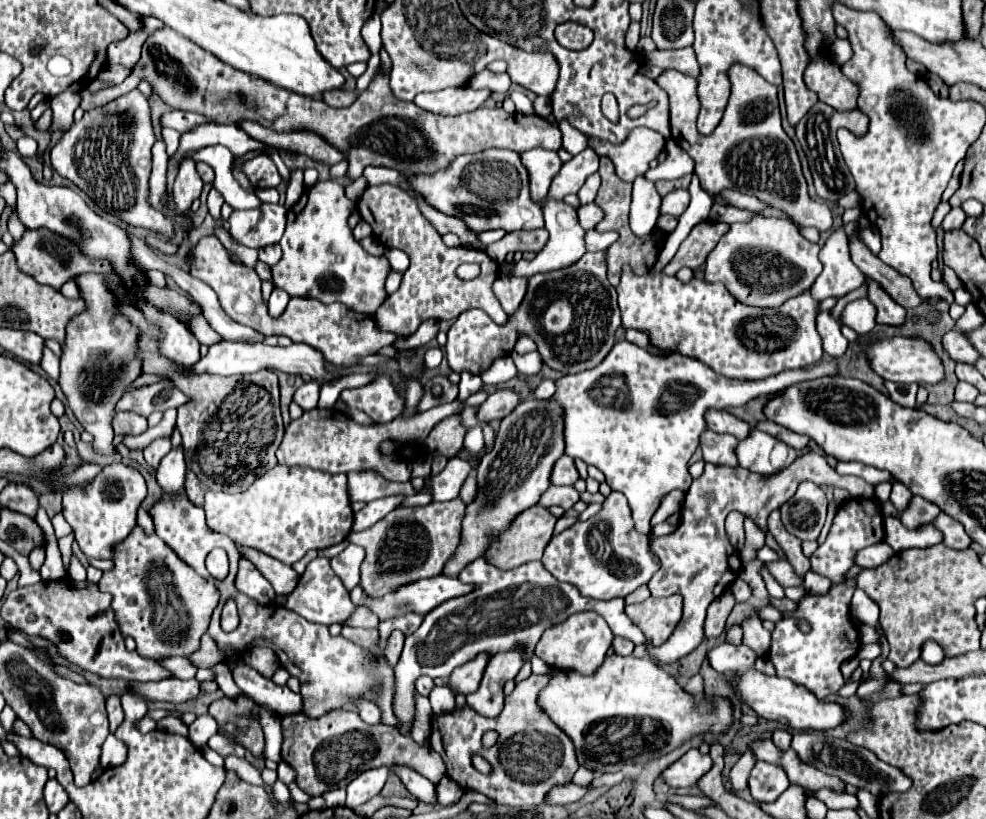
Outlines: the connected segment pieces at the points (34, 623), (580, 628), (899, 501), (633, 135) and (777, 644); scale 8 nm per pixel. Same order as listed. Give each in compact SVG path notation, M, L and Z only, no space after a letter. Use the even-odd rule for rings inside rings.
M53 580L53 582L39 582L33 586L25 586L25 588L17 588L15 592L11 592L1 608L1 616L5 622L9 622L15 630L25 632L29 636L43 636L47 640L51 640L57 648L59 654L65 656L69 662L77 664L83 670L95 672L103 678L123 678L127 682L159 682L165 678L171 678L173 674L163 668L157 662L139 658L137 652L127 652L123 636L119 634L119 624L113 618L113 610L111 610L111 594L103 594L97 584L91 582L71 582L71 580Z
M579 612L567 618L561 624L551 626L543 632L541 640L535 646L535 654L545 660L551 668L567 668L567 670L579 670L579 672L593 672L601 662L605 660L607 648L611 646L613 634L607 626L607 622L595 614L595 612Z
M895 482L893 484L893 490L891 490L891 502L897 506L897 510L901 512L901 510L905 510L905 506L907 506L907 502L911 500L911 490L907 490L907 486L905 484L901 484L901 482Z
M641 126L631 130L621 144L589 138L589 148L593 148L599 156L611 158L621 180L633 182L637 176L645 174L649 170L649 162L663 152L665 138L659 132Z
M849 578L847 582L833 584L827 594L805 594L797 602L797 610L783 612L783 618L775 622L775 628L771 632L771 646L767 650L767 660L775 666L779 678L789 678L795 684L805 686L819 700L835 694L845 684L839 666L841 662L857 656L857 650L861 646L849 612L855 588L855 578ZM801 620L809 622L809 632L801 632Z

